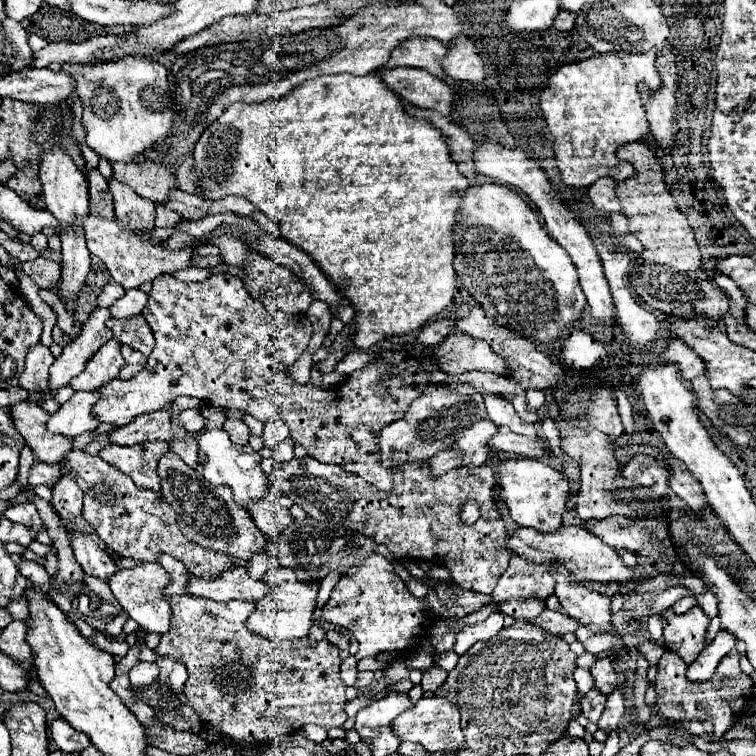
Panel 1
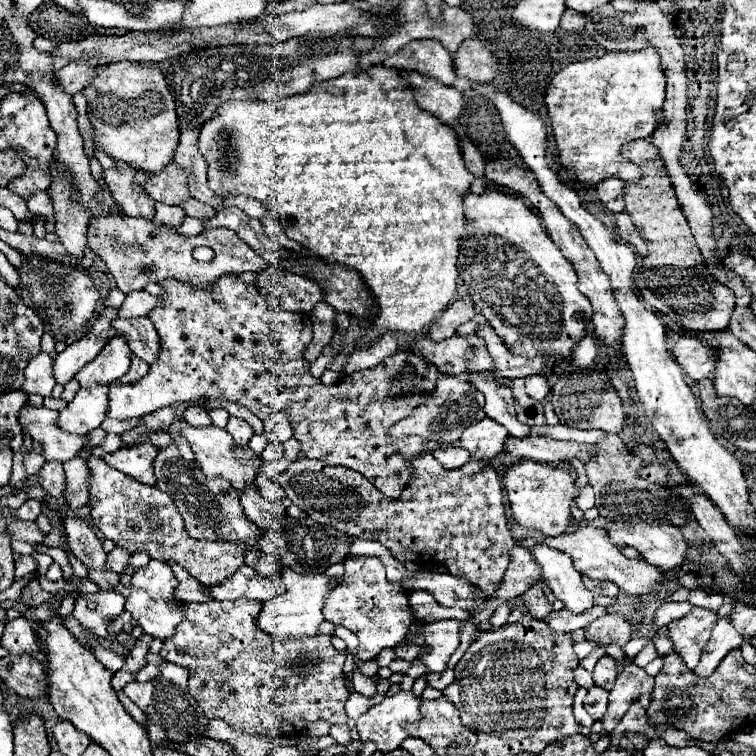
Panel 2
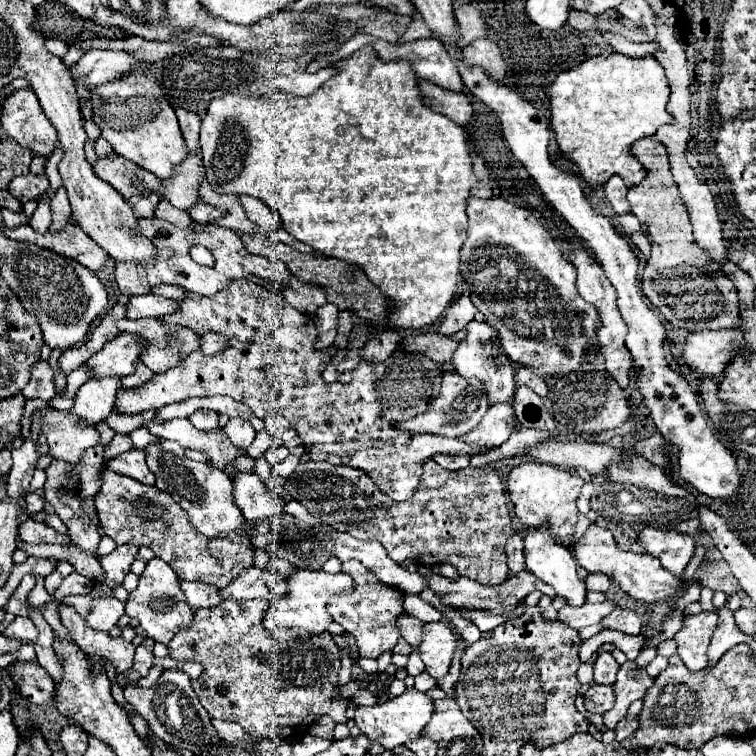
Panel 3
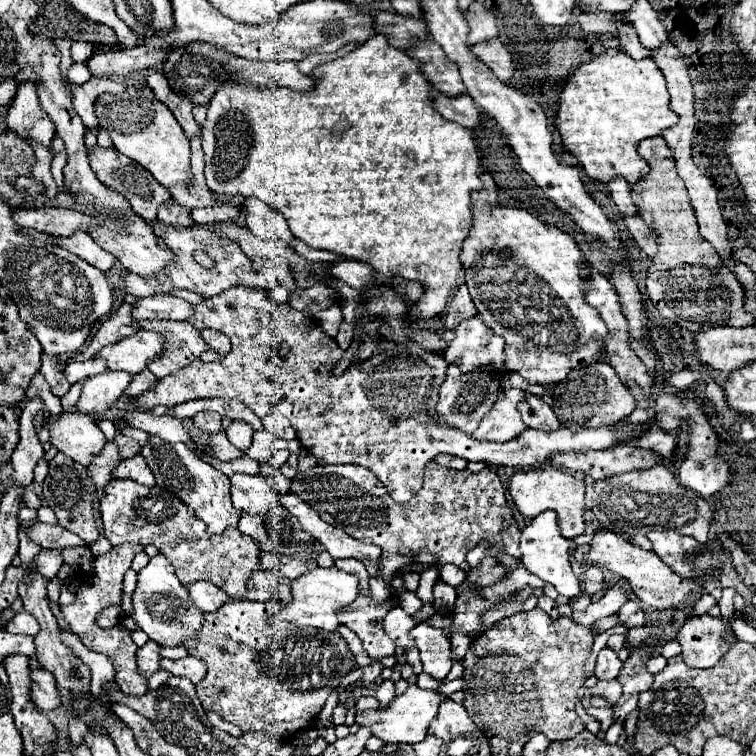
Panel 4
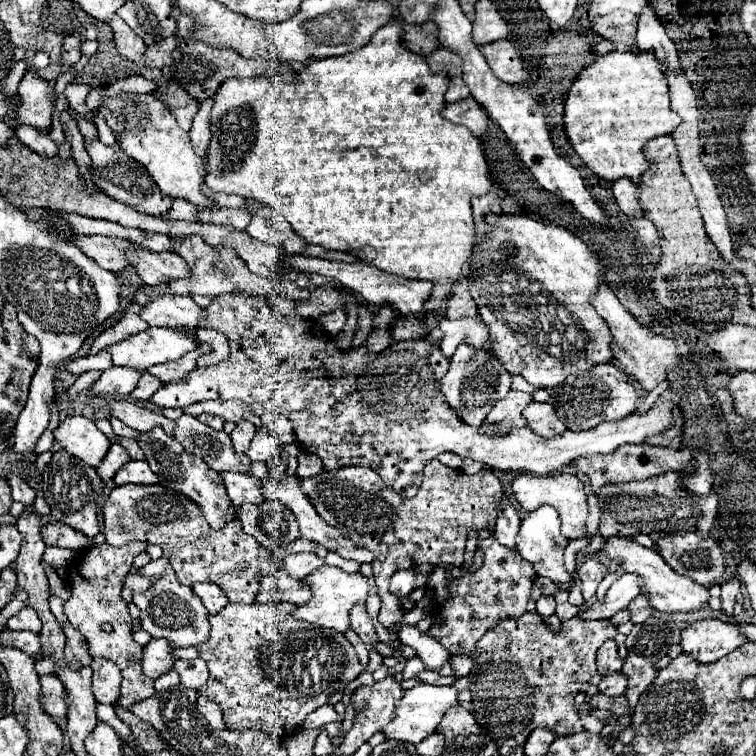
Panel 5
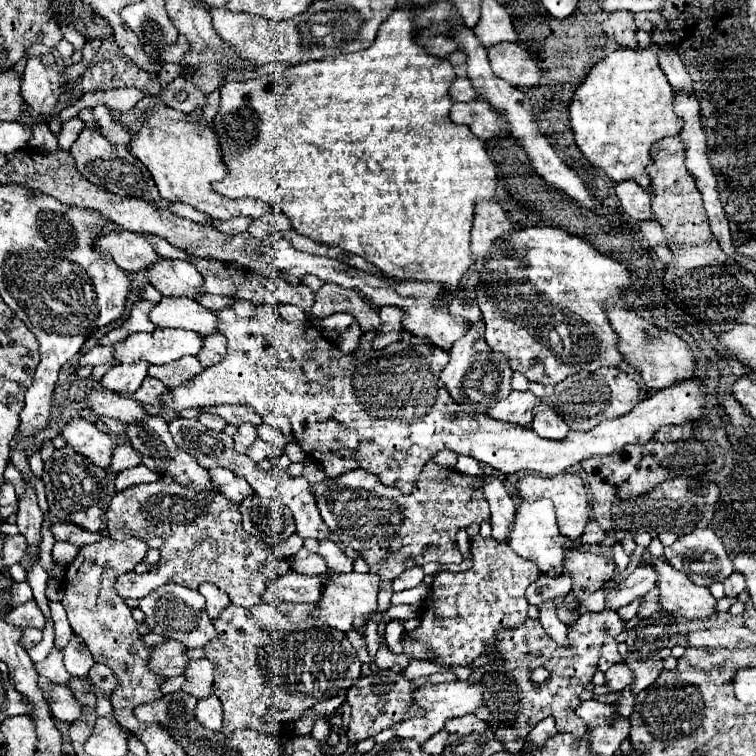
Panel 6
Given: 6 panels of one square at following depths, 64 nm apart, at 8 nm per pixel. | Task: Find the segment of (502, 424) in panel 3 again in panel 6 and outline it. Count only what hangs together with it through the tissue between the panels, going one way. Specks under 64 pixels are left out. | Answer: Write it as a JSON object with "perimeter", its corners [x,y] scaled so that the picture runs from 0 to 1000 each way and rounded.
{"perimeter":[[[677,516],[675,524],[659,529],[648,542],[646,550],[667,558],[680,558],[688,563],[696,563],[706,553],[706,537],[712,537],[717,529],[709,526],[701,516]]]}

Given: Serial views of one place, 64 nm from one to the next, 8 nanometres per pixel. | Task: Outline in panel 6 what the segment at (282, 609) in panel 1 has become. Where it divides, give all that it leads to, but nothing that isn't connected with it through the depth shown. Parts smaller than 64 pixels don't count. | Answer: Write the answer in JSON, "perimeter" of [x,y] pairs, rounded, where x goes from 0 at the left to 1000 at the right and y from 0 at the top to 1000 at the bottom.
{"perimeter":[[[492,757],[487,759],[447,759],[437,772],[431,772],[431,783],[426,783],[426,799],[421,799],[418,815],[423,815],[434,828],[450,833],[450,836],[463,836],[468,831],[471,817],[487,817],[489,810],[497,810],[500,804],[500,775],[503,767]]]}

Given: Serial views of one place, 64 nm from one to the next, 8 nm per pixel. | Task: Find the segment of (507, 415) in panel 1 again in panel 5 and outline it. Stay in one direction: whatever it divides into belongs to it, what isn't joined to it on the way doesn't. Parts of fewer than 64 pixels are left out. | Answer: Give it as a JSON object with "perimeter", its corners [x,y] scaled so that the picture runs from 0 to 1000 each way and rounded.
{"perimeter":[[[585,418],[585,421],[579,421],[577,434],[585,437],[585,442],[587,442],[579,455],[582,455],[582,463],[590,468],[590,474],[595,474],[601,468],[603,455],[611,450],[632,463],[651,463],[643,431],[632,423],[624,423],[624,421],[595,423],[595,421]]]}

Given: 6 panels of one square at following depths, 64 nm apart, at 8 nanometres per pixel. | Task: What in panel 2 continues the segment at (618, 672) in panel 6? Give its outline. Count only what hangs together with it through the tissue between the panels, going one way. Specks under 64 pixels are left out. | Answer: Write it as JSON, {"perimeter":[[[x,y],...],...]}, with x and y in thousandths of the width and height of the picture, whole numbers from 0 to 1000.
{"perimeter":[[[783,907],[778,913],[778,921],[772,926],[772,937],[775,942],[786,950],[786,952],[794,952],[804,937],[804,915],[799,910],[791,910],[791,907]]]}

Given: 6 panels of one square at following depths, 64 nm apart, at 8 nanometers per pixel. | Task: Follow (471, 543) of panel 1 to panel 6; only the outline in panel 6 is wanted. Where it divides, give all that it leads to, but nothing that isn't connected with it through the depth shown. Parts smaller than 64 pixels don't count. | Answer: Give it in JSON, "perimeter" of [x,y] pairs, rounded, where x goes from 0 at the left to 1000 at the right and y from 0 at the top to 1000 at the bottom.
{"perimeter":[[[571,608],[561,614],[558,624],[548,638],[548,648],[534,656],[521,646],[508,643],[497,630],[487,624],[468,622],[447,635],[431,635],[426,640],[415,640],[415,651],[421,651],[421,672],[431,696],[444,706],[455,722],[468,725],[487,746],[489,757],[503,762],[503,786],[500,786],[500,807],[516,804],[519,791],[519,767],[529,762],[534,754],[558,749],[563,743],[582,743],[582,746],[608,746],[611,733],[603,725],[603,704],[622,693],[635,693],[638,688],[648,685],[648,675],[643,659],[638,656],[638,630],[616,630],[598,619],[585,619]]]}

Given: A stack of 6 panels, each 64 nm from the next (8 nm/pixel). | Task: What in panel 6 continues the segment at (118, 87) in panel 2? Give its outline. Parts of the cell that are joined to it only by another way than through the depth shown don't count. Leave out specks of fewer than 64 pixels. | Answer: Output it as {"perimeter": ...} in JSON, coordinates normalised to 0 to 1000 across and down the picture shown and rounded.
{"perimeter":[[[206,140],[193,156],[172,148],[151,148],[153,159],[164,161],[177,177],[172,188],[172,201],[198,225],[206,249],[212,259],[222,267],[241,267],[257,272],[262,280],[275,283],[278,288],[288,291],[304,291],[312,286],[328,286],[333,291],[344,291],[352,283],[360,283],[365,288],[368,304],[373,304],[370,286],[381,291],[378,283],[365,280],[352,267],[333,267],[333,265],[304,265],[283,251],[283,241],[291,241],[302,233],[302,220],[294,209],[294,196],[286,180],[286,172],[278,161],[262,153],[246,153],[243,148],[235,148],[230,143]]]}

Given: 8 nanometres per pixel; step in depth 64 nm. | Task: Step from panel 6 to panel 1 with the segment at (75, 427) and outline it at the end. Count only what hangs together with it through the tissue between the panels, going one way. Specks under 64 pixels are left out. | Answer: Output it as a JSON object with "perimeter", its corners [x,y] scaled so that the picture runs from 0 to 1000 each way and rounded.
{"perimeter":[[[26,532],[16,537],[19,561],[50,608],[61,614],[77,614],[98,593],[98,582],[93,577],[63,571],[61,558],[66,550],[69,548],[53,534]]]}

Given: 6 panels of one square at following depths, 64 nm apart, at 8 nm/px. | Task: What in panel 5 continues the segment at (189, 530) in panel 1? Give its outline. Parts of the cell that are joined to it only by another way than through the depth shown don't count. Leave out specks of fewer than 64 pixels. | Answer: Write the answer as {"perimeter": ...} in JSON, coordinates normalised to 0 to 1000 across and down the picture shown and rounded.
{"perimeter":[[[214,563],[201,566],[196,571],[196,579],[185,577],[185,579],[180,579],[180,585],[190,595],[198,622],[204,627],[209,627],[212,640],[220,640],[222,646],[230,646],[230,648],[251,656],[259,667],[265,667],[272,688],[283,698],[291,698],[294,693],[299,693],[299,688],[310,680],[310,672],[304,667],[304,659],[299,656],[299,646],[296,646],[294,632],[286,622],[272,619],[272,614],[267,614],[267,608],[262,608],[262,603],[246,598],[243,590],[238,585],[233,585],[228,577],[222,577]]]}

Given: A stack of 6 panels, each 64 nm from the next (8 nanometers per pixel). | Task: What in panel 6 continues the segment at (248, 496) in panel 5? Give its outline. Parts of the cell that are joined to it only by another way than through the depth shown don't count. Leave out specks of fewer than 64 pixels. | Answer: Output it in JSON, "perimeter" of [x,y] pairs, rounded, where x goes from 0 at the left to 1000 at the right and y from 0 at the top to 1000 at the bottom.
{"perimeter":[[[278,619],[275,627],[278,627],[278,635],[283,638],[283,643],[286,643],[302,661],[310,661],[310,664],[317,667],[323,656],[331,656],[331,653],[333,653],[331,640],[328,640],[323,632],[315,632],[315,627],[299,622],[299,619]]]}

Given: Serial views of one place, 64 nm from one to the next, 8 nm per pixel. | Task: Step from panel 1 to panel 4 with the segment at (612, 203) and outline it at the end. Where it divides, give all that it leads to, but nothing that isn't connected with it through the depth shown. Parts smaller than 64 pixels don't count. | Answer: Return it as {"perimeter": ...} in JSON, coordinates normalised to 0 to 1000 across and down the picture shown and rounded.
{"perimeter":[[[812,235],[804,243],[804,254],[807,254],[812,270],[817,272],[817,278],[825,286],[839,286],[841,283],[841,270],[833,262],[833,243],[825,235]]]}

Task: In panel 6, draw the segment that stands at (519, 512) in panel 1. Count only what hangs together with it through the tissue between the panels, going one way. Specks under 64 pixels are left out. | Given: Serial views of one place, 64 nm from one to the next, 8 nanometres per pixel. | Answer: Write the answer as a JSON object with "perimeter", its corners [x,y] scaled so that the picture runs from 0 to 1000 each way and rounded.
{"perimeter":[[[698,627],[685,638],[685,653],[696,661],[712,661],[712,659],[728,659],[735,669],[735,688],[741,696],[741,704],[751,714],[765,714],[772,706],[772,696],[780,685],[780,672],[778,672],[778,656],[772,638],[765,627],[738,627],[738,630],[712,630],[712,627]]]}

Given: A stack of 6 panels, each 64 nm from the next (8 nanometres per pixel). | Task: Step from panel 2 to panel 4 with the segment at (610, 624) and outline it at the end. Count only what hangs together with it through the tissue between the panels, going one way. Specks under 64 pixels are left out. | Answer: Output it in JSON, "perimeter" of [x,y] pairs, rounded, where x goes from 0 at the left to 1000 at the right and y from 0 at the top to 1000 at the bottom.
{"perimeter":[[[831,794],[828,802],[820,804],[817,815],[820,815],[820,825],[825,825],[831,831],[841,831],[841,828],[854,825],[854,810],[847,804],[844,794]]]}

